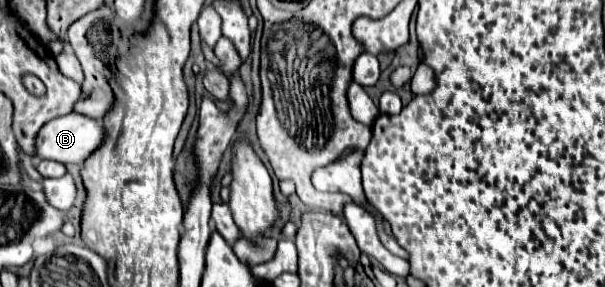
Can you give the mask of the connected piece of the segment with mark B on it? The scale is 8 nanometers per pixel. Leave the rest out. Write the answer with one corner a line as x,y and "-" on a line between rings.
68,113
48,121
36,137
36,157
60,163
84,161
104,139
104,129
92,117

